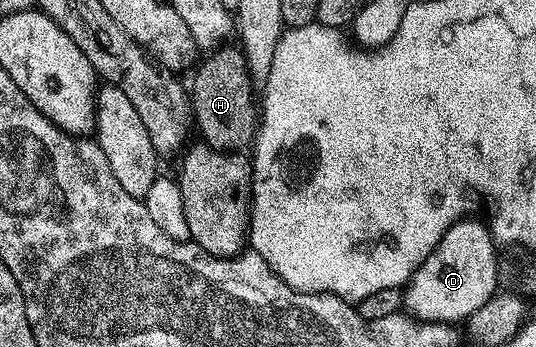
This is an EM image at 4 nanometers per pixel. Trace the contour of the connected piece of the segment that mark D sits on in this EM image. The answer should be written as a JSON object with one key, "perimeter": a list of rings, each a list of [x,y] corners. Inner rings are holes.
{"perimeter":[[[475,218],[458,220],[441,238],[439,245],[421,262],[405,288],[405,308],[416,320],[454,325],[465,322],[499,288],[497,240],[492,229]]]}

